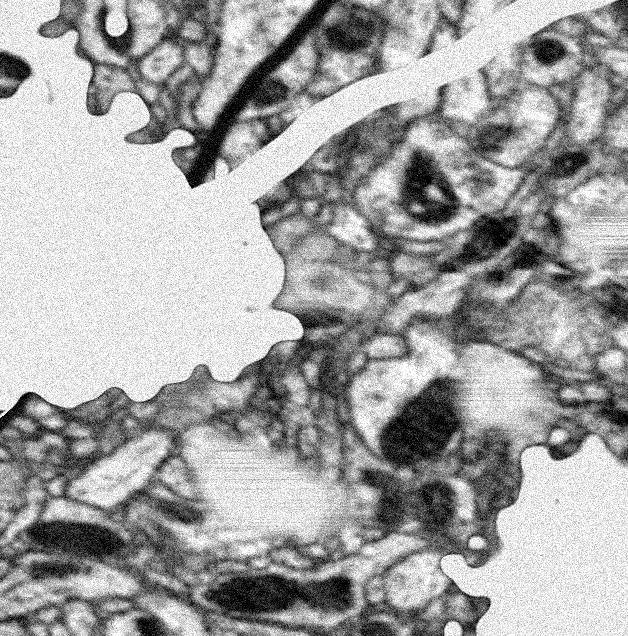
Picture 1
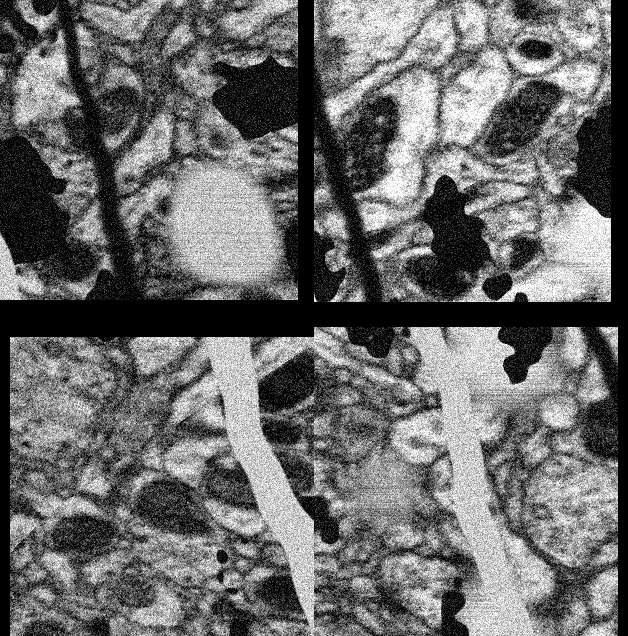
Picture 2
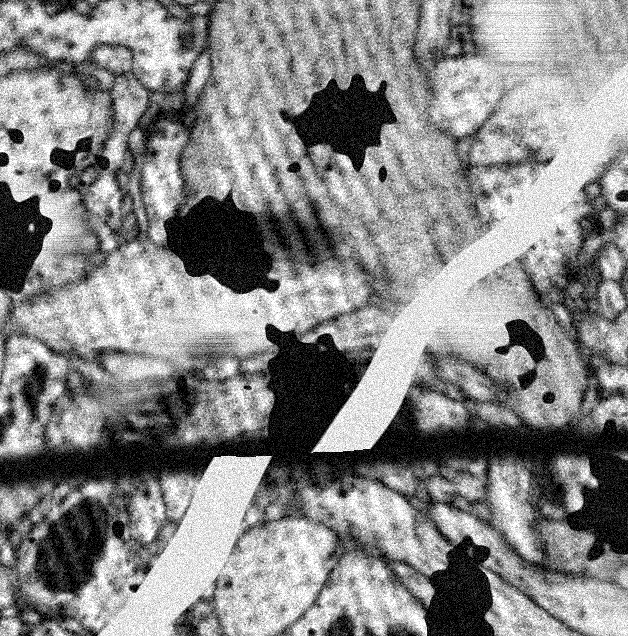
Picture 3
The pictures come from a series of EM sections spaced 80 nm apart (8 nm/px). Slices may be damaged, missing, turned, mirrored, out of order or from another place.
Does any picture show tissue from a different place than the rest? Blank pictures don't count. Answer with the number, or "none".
3

